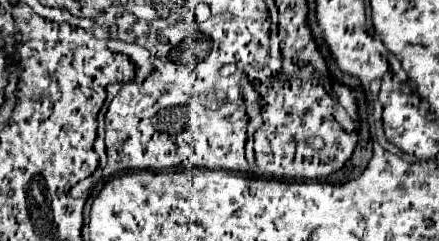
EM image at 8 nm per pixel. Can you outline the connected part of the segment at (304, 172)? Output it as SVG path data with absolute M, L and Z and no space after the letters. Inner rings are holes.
M329 76L323 84L315 80L291 80L283 84L277 80L271 90L271 102L263 104L263 126L255 134L255 176L312 181L341 170L355 150L357 132L345 132L333 118L333 98ZM313 136L323 140L321 150L309 144Z

